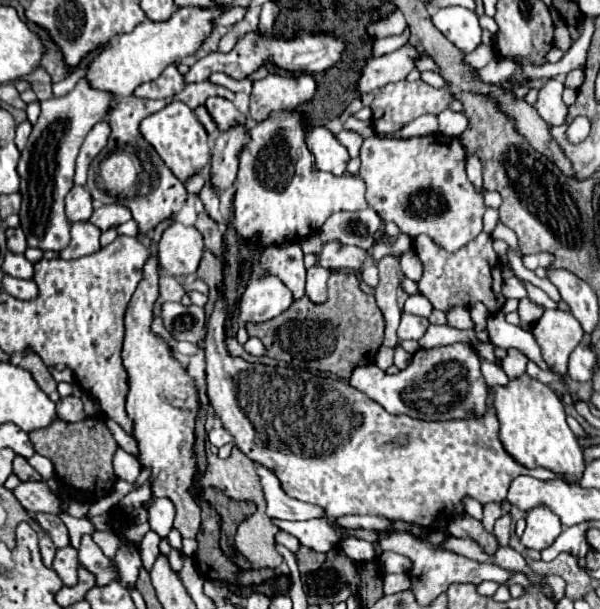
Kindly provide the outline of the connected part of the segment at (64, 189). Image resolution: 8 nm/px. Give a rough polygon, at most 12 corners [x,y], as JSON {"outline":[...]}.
{"outline":[[81,79],[41,101],[21,151],[19,219],[29,247],[71,237],[65,195],[87,133],[115,95]]}

